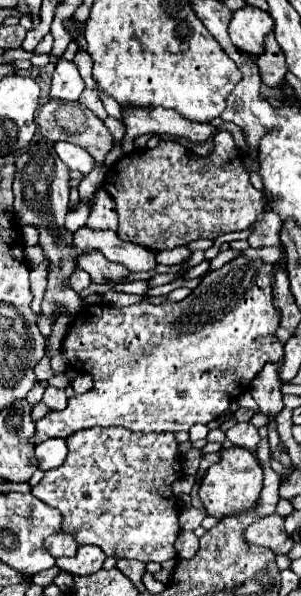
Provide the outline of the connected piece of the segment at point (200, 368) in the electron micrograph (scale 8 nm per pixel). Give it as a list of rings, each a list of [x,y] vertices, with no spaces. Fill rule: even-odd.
[[[236,257],[222,269],[206,275],[200,285],[182,301],[164,301],[160,305],[136,303],[128,307],[112,307],[108,303],[86,305],[72,321],[64,341],[62,355],[78,373],[90,373],[94,387],[84,395],[68,399],[66,409],[46,413],[36,423],[32,443],[50,437],[66,439],[74,431],[90,427],[120,425],[138,433],[188,431],[196,423],[208,423],[226,411],[232,399],[248,391],[252,379],[266,361],[284,357],[282,343],[274,337],[280,315],[272,305],[272,265],[260,259]]]

